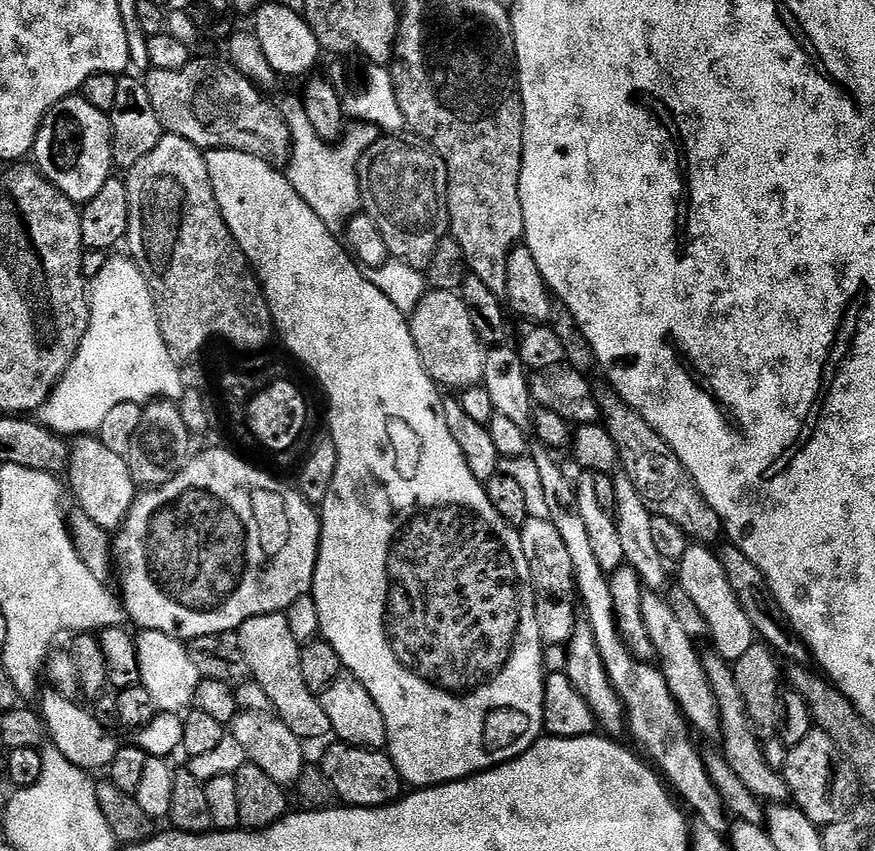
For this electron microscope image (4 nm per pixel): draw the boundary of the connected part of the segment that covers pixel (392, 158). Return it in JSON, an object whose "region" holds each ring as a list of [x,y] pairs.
{"region":[[[384,134],[374,142],[374,146],[370,146],[366,150],[366,154],[362,154],[358,175],[360,178],[360,203],[363,211],[370,218],[374,218],[374,226],[378,226],[378,231],[386,242],[389,257],[406,262],[406,266],[414,266],[421,270],[427,269],[430,258],[434,258],[434,250],[438,246],[438,242],[442,242],[442,238],[449,235],[450,232],[448,227],[448,171],[442,162],[442,158],[425,140],[421,140],[415,134]]]}

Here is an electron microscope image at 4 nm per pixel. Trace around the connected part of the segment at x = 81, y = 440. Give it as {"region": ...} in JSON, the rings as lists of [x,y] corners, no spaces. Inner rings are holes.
{"region":[[[77,435],[70,444],[67,476],[67,487],[70,492],[72,487],[78,508],[89,515],[91,521],[109,534],[124,527],[124,520],[130,514],[130,506],[138,495],[138,485],[130,474],[125,457],[102,446],[102,442],[95,435]]]}

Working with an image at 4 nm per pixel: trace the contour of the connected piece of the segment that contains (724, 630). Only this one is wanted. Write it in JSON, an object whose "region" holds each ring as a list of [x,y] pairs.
{"region":[[[693,543],[682,554],[678,561],[680,568],[680,580],[678,586],[690,594],[690,602],[698,606],[702,618],[706,618],[708,636],[714,647],[715,655],[722,659],[734,662],[750,650],[750,646],[757,639],[756,631],[750,626],[750,618],[738,606],[738,600],[734,598],[734,592],[730,590],[730,584],[726,582],[726,572],[722,570],[721,562],[717,553],[711,547]]]}

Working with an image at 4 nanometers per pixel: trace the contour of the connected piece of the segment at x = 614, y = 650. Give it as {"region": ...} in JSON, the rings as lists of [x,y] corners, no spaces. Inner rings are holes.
{"region":[[[538,442],[531,445],[530,457],[537,464],[539,477],[542,478],[543,494],[547,505],[550,506],[549,520],[558,529],[558,535],[562,537],[562,542],[570,553],[570,566],[574,566],[572,579],[576,582],[576,595],[582,605],[583,615],[584,612],[588,615],[585,617],[590,630],[594,630],[594,642],[598,642],[602,666],[606,666],[606,674],[618,698],[624,704],[627,731],[630,736],[632,732],[633,738],[640,743],[639,751],[655,765],[669,789],[686,805],[687,811],[696,820],[706,822],[710,830],[727,833],[730,828],[728,807],[722,802],[722,794],[718,794],[718,786],[710,782],[710,774],[704,765],[701,749],[696,749],[697,741],[689,729],[688,721],[680,713],[678,702],[673,698],[670,686],[666,684],[666,678],[655,663],[634,658],[618,630],[608,573],[598,566],[588,540],[586,526],[583,525],[582,514],[578,510],[576,486],[562,478],[560,460]]]}

